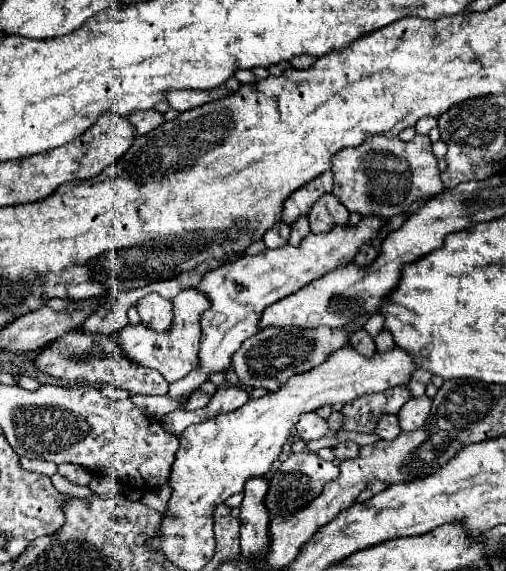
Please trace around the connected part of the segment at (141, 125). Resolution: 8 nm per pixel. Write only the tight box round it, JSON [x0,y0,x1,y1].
[127,109,163,135]

